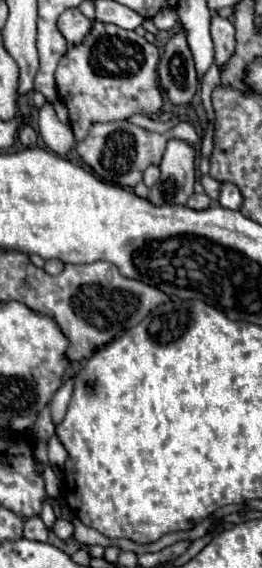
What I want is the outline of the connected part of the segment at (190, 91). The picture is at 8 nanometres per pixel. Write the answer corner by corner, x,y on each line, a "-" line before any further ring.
183,30
167,42
157,72
159,86
165,90
165,96
173,106
187,106
193,100
199,90
199,82

